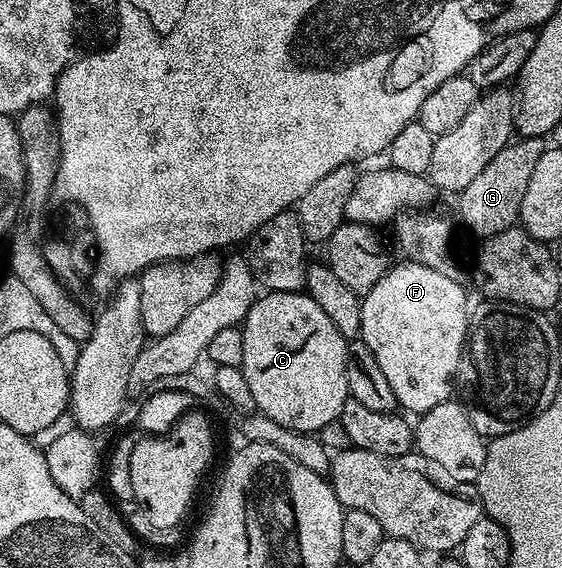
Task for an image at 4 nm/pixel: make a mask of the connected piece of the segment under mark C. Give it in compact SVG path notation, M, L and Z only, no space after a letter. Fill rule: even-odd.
M305 291L272 292L259 295L247 312L241 325L244 338L244 362L241 369L248 386L252 389L255 409L261 415L280 422L288 430L317 434L328 422L339 419L348 399L348 378L346 377L347 337L332 326L328 314L312 302Z

